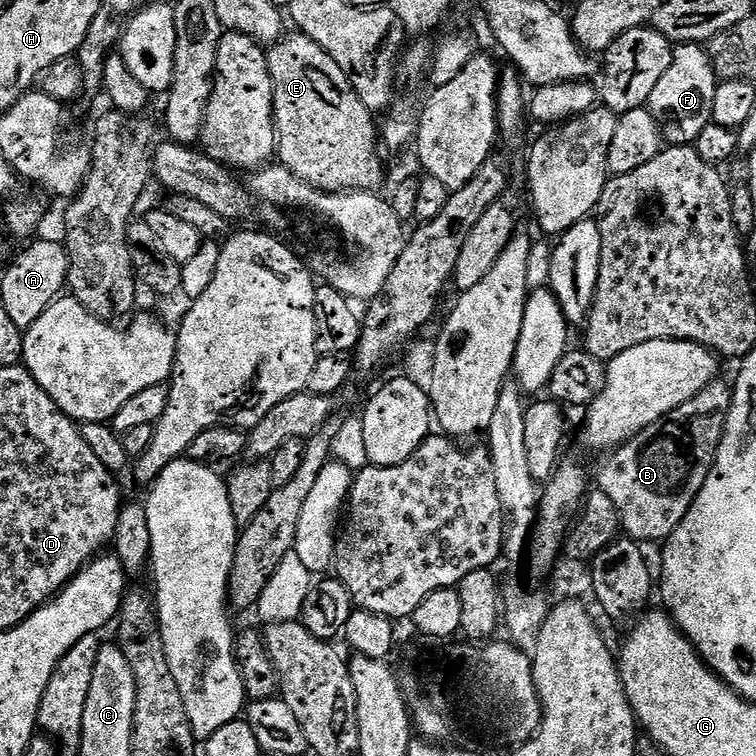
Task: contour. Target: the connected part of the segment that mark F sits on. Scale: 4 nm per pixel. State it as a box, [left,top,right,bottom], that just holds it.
[647,44,718,145]

